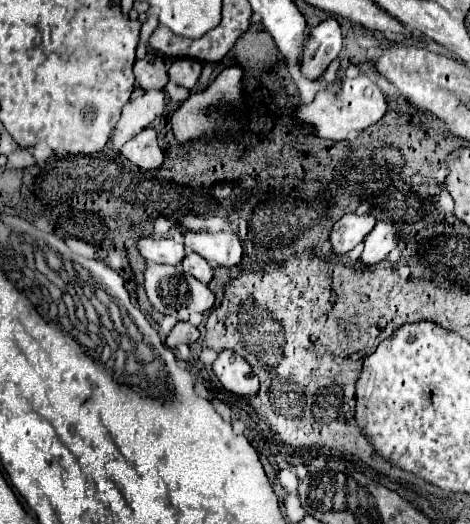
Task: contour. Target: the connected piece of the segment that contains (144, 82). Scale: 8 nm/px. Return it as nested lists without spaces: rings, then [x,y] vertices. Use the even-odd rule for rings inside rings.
[[[150,50],[142,60],[136,60],[134,74],[136,74],[136,84],[140,88],[144,88],[144,90],[152,90],[152,88],[162,90],[168,82],[164,56]]]

